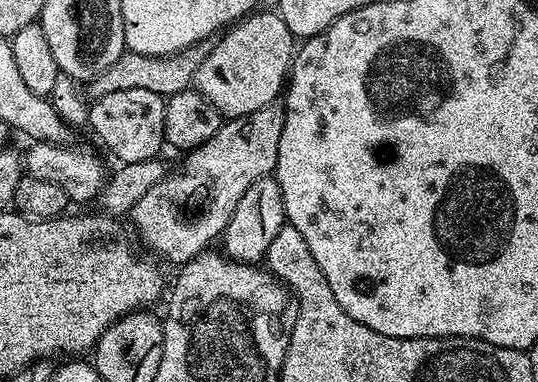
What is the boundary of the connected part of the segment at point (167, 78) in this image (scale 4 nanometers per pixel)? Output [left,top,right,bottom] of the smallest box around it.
[89,39,215,98]

